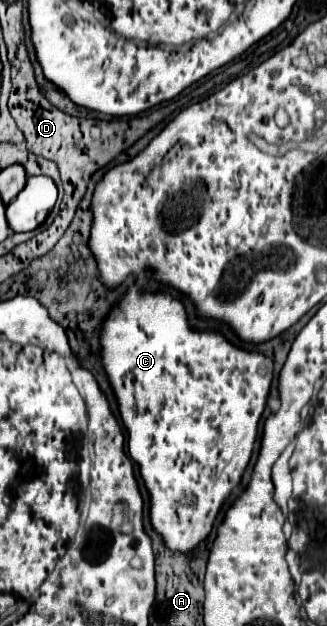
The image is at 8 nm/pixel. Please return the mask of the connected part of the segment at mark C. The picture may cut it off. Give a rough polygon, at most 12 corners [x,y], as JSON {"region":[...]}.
{"region":[[128,290],[104,370],[170,550],[240,482],[272,360]]}

